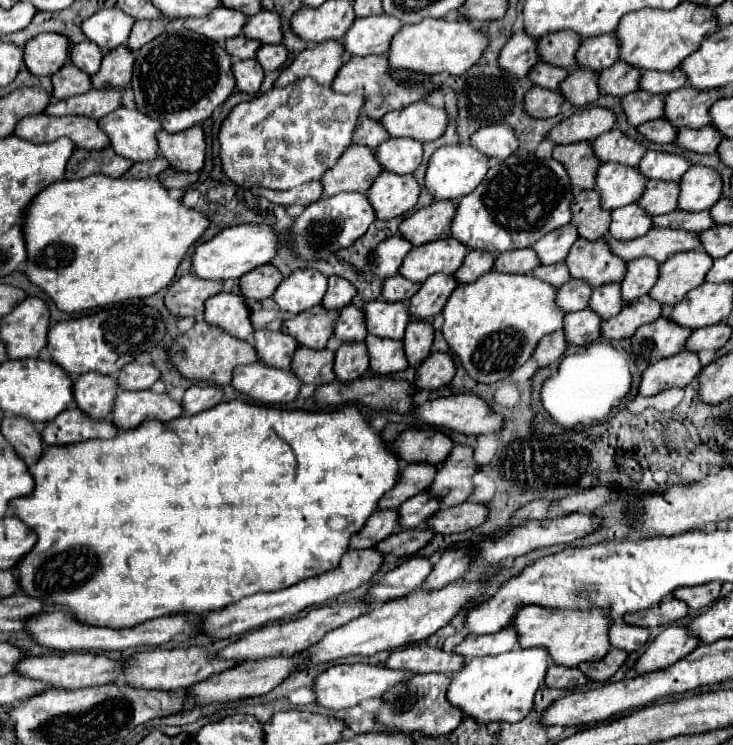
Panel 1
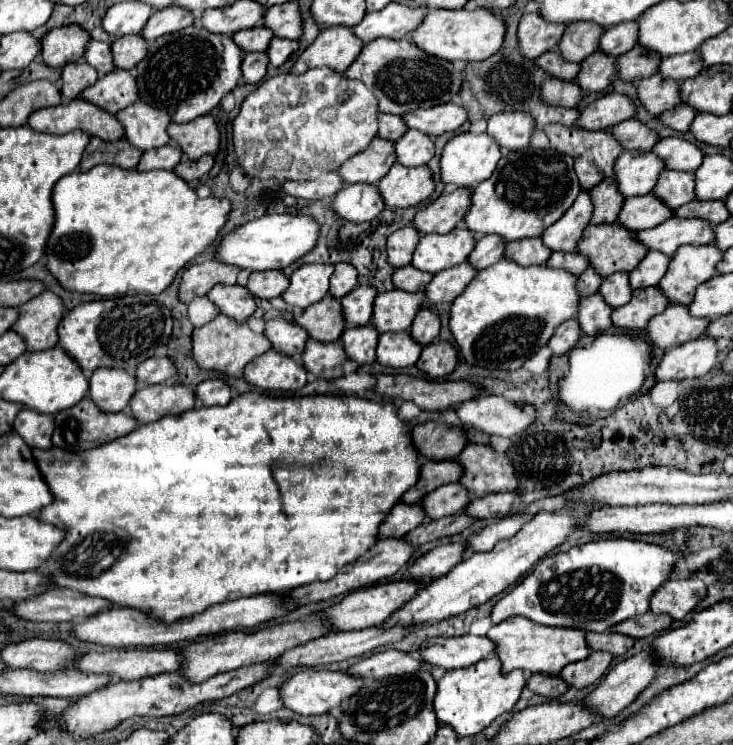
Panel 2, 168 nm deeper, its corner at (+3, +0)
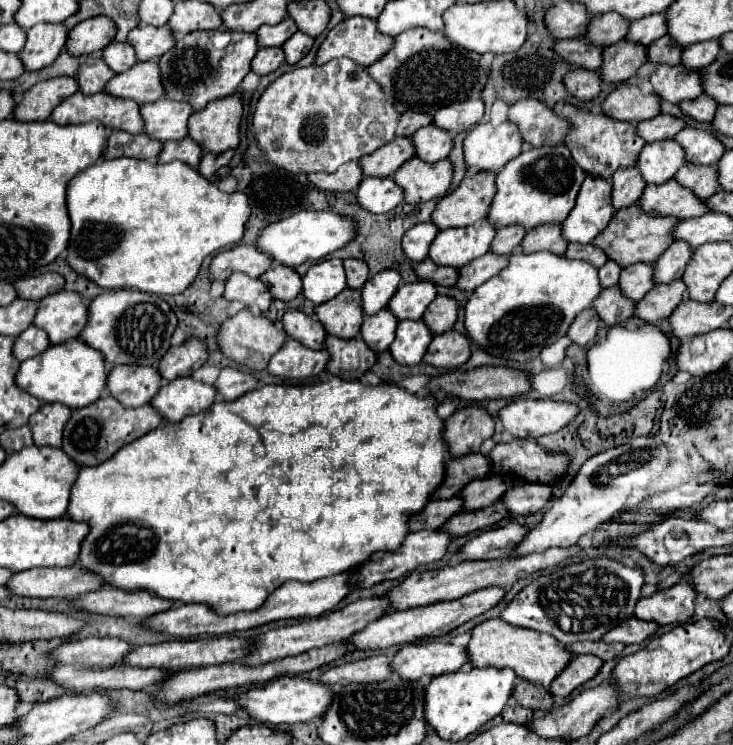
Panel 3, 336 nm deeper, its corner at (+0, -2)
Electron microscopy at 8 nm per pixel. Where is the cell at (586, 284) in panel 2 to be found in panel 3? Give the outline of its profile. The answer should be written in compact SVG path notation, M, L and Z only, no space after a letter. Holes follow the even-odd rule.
M609 260L603 268L599 268L599 280L601 280L601 286L603 286L603 288L617 286L621 270L623 270L623 268L621 268L615 260Z

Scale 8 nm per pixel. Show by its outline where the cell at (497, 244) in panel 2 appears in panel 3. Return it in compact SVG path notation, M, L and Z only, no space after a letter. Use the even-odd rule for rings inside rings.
M519 224L503 226L503 228L499 228L497 234L495 234L495 240L493 240L491 250L497 252L497 254L513 252L513 250L521 244L521 240L523 240L525 234L527 234L527 230L525 230L523 226L519 226Z

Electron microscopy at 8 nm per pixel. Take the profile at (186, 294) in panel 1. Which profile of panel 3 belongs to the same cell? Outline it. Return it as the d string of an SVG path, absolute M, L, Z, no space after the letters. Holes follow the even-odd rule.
M239 244L231 250L219 252L211 262L211 280L227 280L233 272L245 272L253 278L259 278L269 270L273 258L263 252L257 244Z

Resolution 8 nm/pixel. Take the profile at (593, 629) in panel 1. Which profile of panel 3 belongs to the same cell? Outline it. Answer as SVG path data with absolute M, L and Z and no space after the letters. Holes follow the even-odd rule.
M501 618L485 620L471 630L467 654L469 654L471 666L475 668L481 668L481 666L511 668L519 678L545 688L555 680L559 670L563 670L573 658L573 654L569 654L565 646L561 646L561 642L557 642L553 636L541 634L535 630L525 630L519 626L509 626Z

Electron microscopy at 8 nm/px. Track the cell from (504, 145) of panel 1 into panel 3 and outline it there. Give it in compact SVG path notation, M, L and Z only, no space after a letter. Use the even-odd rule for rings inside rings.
M535 98L515 102L509 108L509 120L519 126L523 140L533 146L543 146L549 138L553 138L553 144L561 144L571 130L563 116L557 116L545 102Z

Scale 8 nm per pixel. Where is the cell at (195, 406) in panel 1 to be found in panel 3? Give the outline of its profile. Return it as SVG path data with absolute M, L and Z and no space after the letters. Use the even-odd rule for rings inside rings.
M223 368L221 376L215 382L215 388L223 394L225 400L237 400L239 396L253 390L255 386L257 386L257 378L237 368Z

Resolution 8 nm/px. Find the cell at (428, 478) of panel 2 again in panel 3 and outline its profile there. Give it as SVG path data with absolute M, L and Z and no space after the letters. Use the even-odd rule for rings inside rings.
M467 454L463 458L451 458L447 464L447 478L441 488L435 492L435 498L451 498L461 494L463 486L475 478L485 478L493 472L493 462L489 456Z

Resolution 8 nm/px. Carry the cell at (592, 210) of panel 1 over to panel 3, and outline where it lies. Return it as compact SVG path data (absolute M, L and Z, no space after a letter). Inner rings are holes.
M637 166L617 170L613 174L611 182L613 182L613 206L617 210L635 204L641 198L643 188L647 184Z

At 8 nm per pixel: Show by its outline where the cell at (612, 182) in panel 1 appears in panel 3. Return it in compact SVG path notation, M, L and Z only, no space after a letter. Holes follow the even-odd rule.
M661 140L645 144L641 158L637 162L647 184L667 182L685 164L685 150L675 140Z

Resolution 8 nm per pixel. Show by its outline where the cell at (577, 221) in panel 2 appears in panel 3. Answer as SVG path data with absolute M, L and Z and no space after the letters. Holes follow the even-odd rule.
M587 176L579 190L575 208L563 222L563 236L569 242L589 244L605 230L613 214L615 208L611 204L611 182Z

